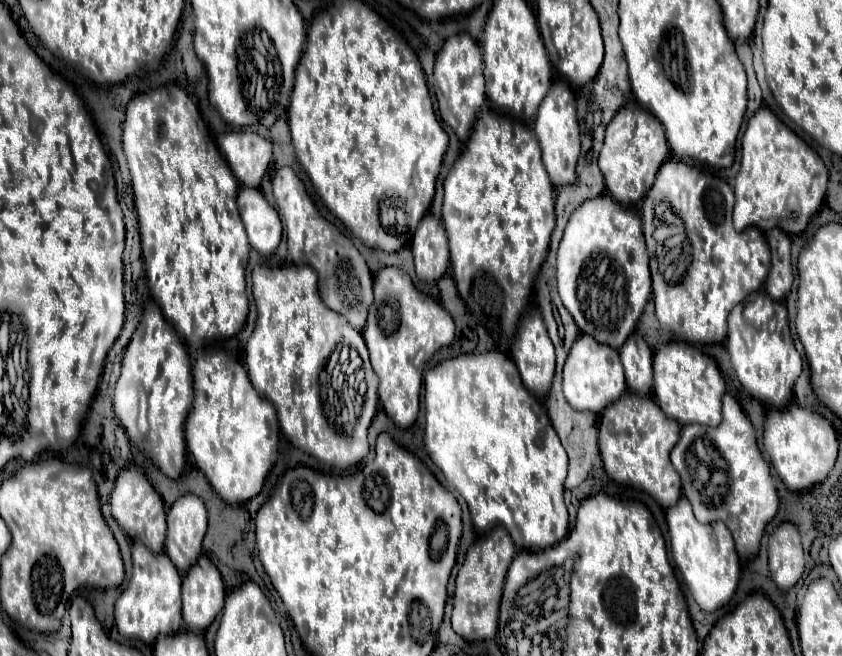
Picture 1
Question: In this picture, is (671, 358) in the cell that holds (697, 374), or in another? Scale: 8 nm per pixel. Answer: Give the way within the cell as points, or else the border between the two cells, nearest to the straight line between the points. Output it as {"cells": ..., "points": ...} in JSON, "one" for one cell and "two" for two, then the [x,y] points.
{"cells":"one","points":[[677,356]]}

